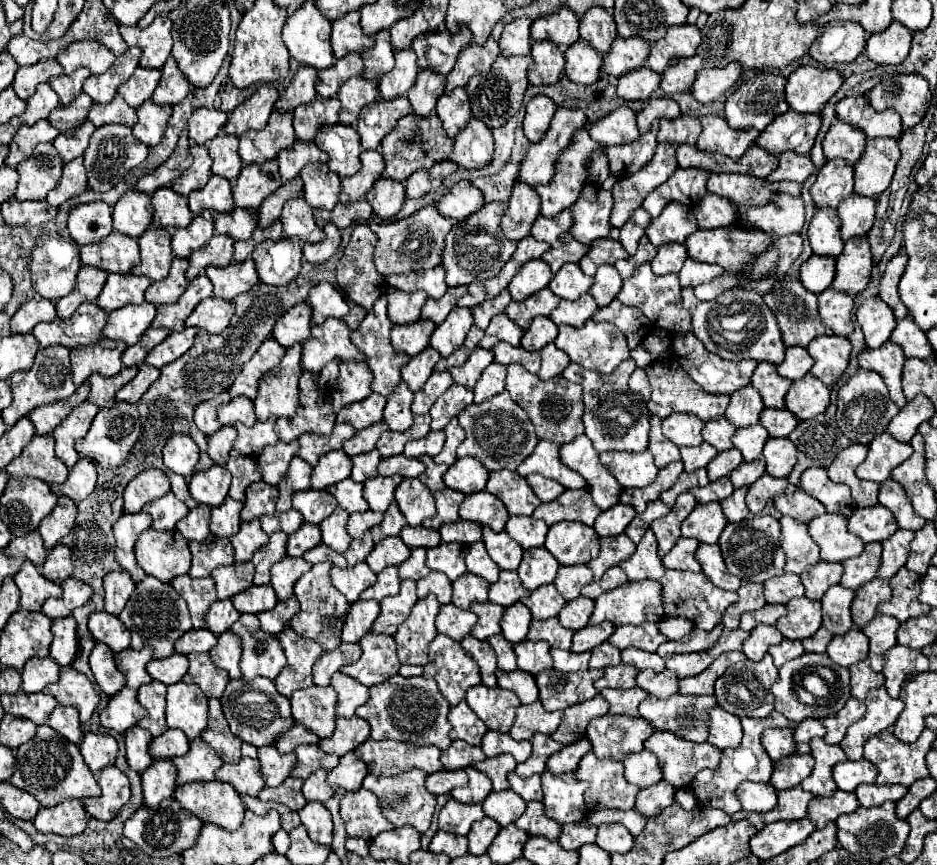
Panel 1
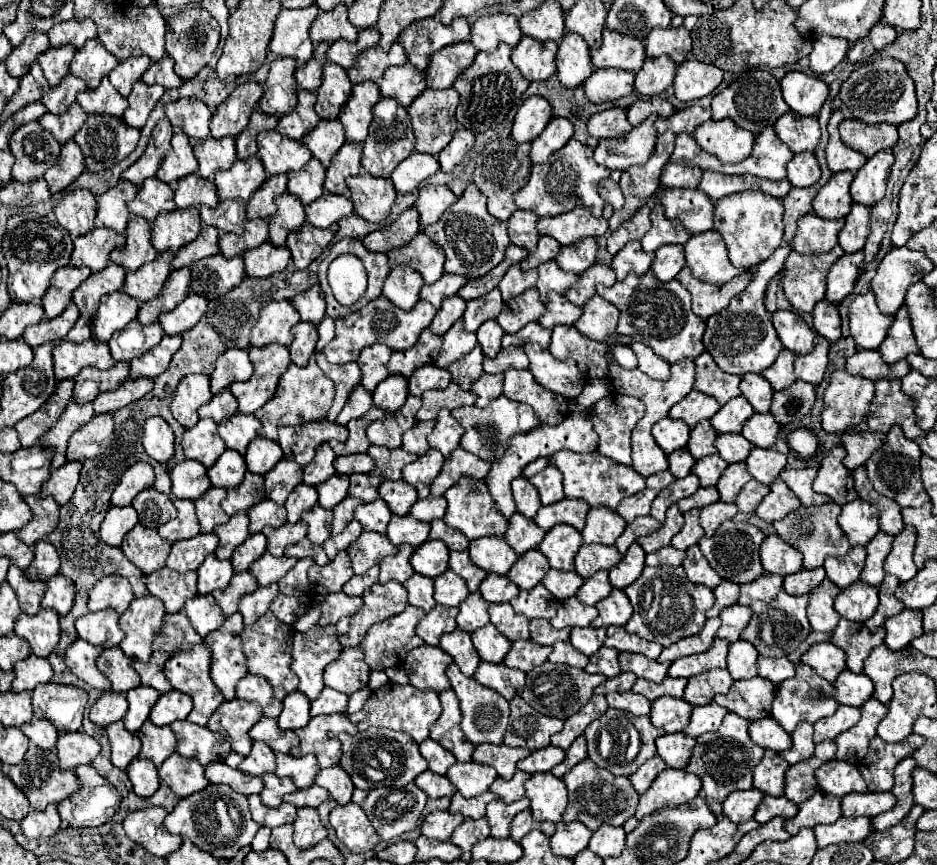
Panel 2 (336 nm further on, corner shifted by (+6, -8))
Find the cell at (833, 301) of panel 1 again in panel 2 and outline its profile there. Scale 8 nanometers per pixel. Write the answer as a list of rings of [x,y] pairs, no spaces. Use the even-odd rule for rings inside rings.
[[[826,299],[818,301],[814,305],[812,317],[814,317],[814,329],[818,335],[822,335],[828,341],[840,339],[840,315],[838,315],[836,303],[830,303]]]

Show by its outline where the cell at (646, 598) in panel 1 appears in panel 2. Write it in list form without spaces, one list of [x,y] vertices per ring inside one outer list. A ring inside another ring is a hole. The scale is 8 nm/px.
[[[614,589],[606,599],[596,603],[598,617],[592,621],[592,627],[610,627],[610,625],[626,625],[632,615],[630,601],[624,591]]]

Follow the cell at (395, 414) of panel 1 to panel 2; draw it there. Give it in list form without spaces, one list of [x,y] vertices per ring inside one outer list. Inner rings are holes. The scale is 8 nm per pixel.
[[[390,375],[376,387],[372,397],[374,397],[376,407],[396,413],[408,397],[408,381],[402,375]]]

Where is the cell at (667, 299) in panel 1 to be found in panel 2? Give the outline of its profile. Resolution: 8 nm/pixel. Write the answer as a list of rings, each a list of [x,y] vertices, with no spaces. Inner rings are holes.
[[[646,271],[642,277],[632,273],[632,277],[626,277],[626,281],[614,283],[612,287],[596,285],[596,293],[620,309],[616,333],[632,337],[632,341],[650,345],[654,353],[668,363],[702,355],[702,335],[706,331],[706,321],[694,315],[694,311],[690,309],[690,293],[680,285],[680,281],[674,279],[662,283],[652,275],[652,271]]]

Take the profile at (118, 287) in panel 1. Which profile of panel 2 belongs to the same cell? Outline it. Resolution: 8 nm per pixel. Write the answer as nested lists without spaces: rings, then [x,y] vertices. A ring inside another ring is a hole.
[[[108,263],[106,269],[92,273],[76,293],[72,293],[72,301],[78,305],[80,315],[92,317],[96,313],[96,305],[100,303],[100,297],[122,289],[124,285],[124,275],[126,271],[120,269],[120,265]]]

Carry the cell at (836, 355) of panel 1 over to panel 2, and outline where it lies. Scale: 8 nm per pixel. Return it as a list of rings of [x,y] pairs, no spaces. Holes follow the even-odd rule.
[[[816,335],[814,339],[814,349],[812,353],[806,355],[796,355],[794,361],[794,373],[798,379],[818,385],[822,381],[822,375],[826,371],[828,365],[828,341],[824,341],[824,337]]]

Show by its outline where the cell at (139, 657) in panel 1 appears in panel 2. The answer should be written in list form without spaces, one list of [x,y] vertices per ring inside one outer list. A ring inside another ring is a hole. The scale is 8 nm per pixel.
[[[120,647],[106,649],[106,651],[98,657],[96,665],[98,665],[98,669],[110,679],[112,691],[126,693],[128,689],[140,685],[140,677],[138,677],[138,675],[134,673],[134,669],[132,669],[132,659],[126,657]]]

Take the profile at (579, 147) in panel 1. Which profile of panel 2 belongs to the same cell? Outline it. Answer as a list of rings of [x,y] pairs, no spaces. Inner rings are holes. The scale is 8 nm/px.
[[[570,139],[558,153],[552,153],[546,163],[532,167],[530,181],[526,183],[526,187],[514,193],[514,203],[518,205],[518,209],[532,211],[538,217],[560,215],[574,209],[576,205],[584,205],[586,209],[592,209],[594,217],[602,217],[604,199],[598,195],[598,183],[608,175],[610,169],[594,161],[594,151],[588,145]]]

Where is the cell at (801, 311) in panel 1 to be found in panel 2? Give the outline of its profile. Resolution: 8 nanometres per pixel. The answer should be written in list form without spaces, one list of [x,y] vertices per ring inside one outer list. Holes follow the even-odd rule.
[[[776,311],[772,315],[772,323],[774,329],[782,341],[782,345],[786,349],[790,349],[792,353],[808,353],[810,349],[814,349],[814,337],[816,333],[806,325],[806,321],[794,313],[794,311]]]

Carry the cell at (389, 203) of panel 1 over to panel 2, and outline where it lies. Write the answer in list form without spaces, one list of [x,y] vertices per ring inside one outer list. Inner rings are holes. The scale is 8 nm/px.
[[[368,173],[348,177],[350,199],[354,203],[354,215],[366,221],[386,221],[396,199],[396,189],[392,179],[376,179]]]

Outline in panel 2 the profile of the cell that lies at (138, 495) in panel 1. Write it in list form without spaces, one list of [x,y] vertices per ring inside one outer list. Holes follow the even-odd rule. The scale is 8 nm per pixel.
[[[134,463],[132,467],[128,467],[114,493],[112,493],[112,505],[118,505],[118,507],[124,507],[124,505],[130,505],[132,499],[136,497],[136,493],[152,487],[154,483],[154,469],[152,465],[148,463]]]

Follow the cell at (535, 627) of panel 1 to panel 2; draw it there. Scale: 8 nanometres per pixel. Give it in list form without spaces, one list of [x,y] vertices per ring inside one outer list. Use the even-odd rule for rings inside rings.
[[[532,619],[530,621],[530,639],[540,645],[554,645],[556,641],[568,641],[570,629],[554,629],[546,619]]]

